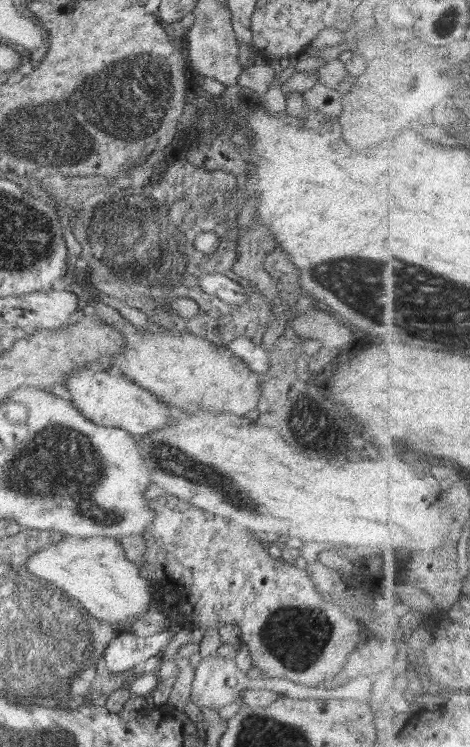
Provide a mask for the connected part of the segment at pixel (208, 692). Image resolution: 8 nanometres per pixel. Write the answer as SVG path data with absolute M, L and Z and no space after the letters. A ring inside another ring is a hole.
M210 654L200 660L192 682L191 700L201 711L239 702L243 691L249 689L250 680L230 658Z

